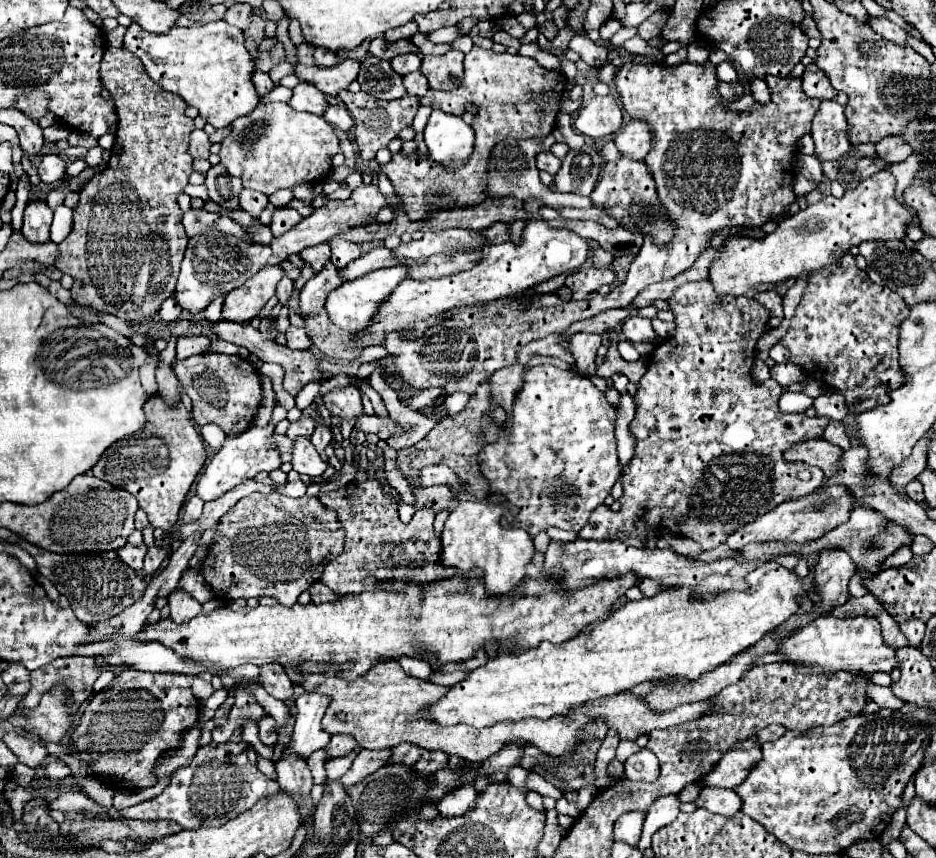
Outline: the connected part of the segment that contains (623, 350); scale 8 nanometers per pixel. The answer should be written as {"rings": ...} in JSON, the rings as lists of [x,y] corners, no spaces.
{"rings":[[[627,340],[618,342],[618,351],[621,357],[628,362],[637,361],[641,357],[634,345]]]}

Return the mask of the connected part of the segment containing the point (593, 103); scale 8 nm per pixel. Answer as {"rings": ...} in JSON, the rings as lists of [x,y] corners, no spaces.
{"rings":[[[613,95],[593,97],[585,107],[579,109],[575,127],[579,133],[589,137],[605,137],[615,133],[621,127],[623,113]]]}

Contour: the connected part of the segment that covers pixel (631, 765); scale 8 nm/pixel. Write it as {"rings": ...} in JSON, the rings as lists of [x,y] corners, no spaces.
{"rings":[[[643,747],[639,753],[631,755],[625,761],[625,777],[631,781],[653,781],[659,775],[659,761],[657,757]]]}

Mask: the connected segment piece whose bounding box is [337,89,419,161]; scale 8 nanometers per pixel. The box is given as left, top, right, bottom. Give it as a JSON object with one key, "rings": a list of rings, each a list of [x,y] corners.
{"rings":[[[345,89],[345,91],[339,91],[337,97],[347,105],[349,113],[355,119],[355,143],[359,147],[359,155],[363,161],[373,161],[375,153],[379,149],[387,147],[387,143],[391,139],[395,139],[403,127],[409,127],[413,123],[417,107],[419,107],[419,101],[415,95],[405,95],[405,97],[393,99],[393,101],[377,101],[369,93],[363,93],[363,91],[351,93]]]}

